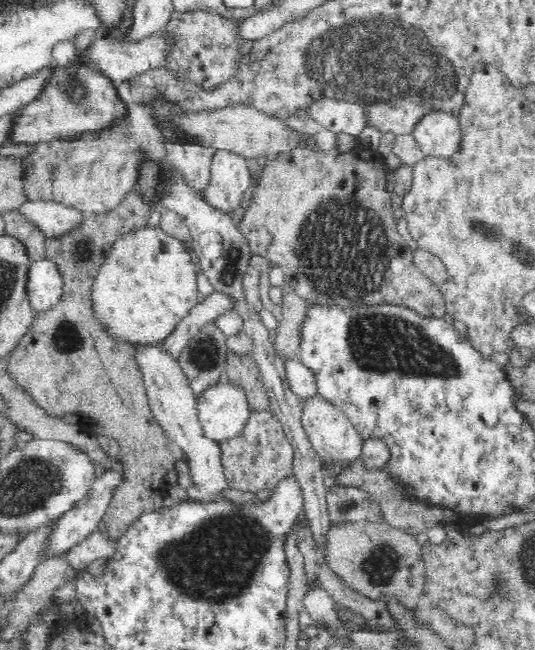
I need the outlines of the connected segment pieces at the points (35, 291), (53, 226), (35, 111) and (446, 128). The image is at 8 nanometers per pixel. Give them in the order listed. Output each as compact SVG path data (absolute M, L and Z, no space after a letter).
M50 260L31 262L28 268L26 291L34 314L46 314L53 310L62 298L62 277Z
M26 200L17 210L26 220L38 227L45 237L62 236L77 227L84 215L65 204L43 200Z
M78 62L66 69L57 68L44 92L18 112L20 118L12 128L12 142L34 144L72 140L81 135L81 132L107 127L125 111L125 106L126 103L117 97L114 83L103 74L82 69Z
M449 112L423 113L412 129L423 156L447 157L459 148L459 122Z

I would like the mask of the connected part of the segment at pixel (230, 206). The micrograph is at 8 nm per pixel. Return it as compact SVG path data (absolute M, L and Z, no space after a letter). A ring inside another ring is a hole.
M216 150L213 154L210 168L210 184L204 188L204 199L217 209L225 213L232 212L242 203L246 202L247 193L251 190L254 182L246 165L247 159L229 150Z

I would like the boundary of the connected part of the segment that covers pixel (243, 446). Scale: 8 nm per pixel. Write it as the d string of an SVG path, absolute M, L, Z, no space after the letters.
M252 413L242 436L220 441L218 445L225 481L235 490L260 495L263 490L272 491L281 478L293 474L293 448L274 414Z

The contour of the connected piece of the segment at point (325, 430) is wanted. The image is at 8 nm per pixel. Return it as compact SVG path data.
M318 396L307 400L302 410L302 426L323 462L338 461L348 465L362 456L364 440L344 412Z

